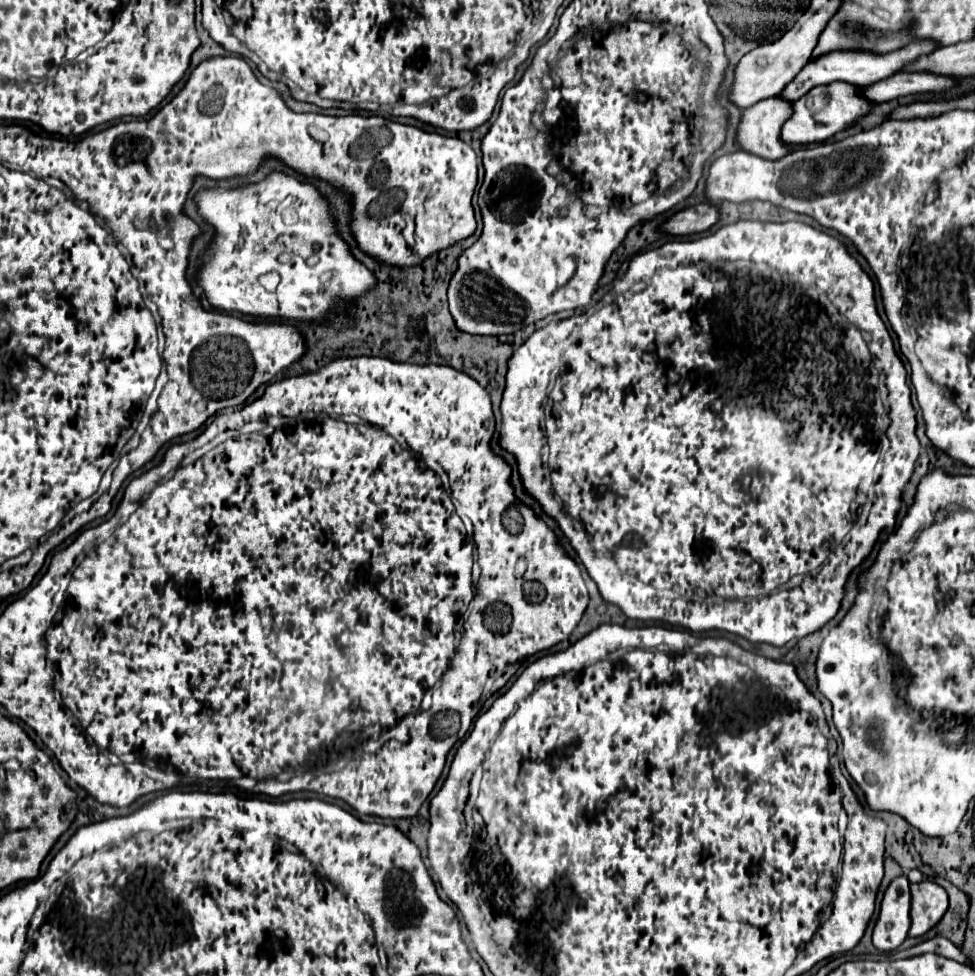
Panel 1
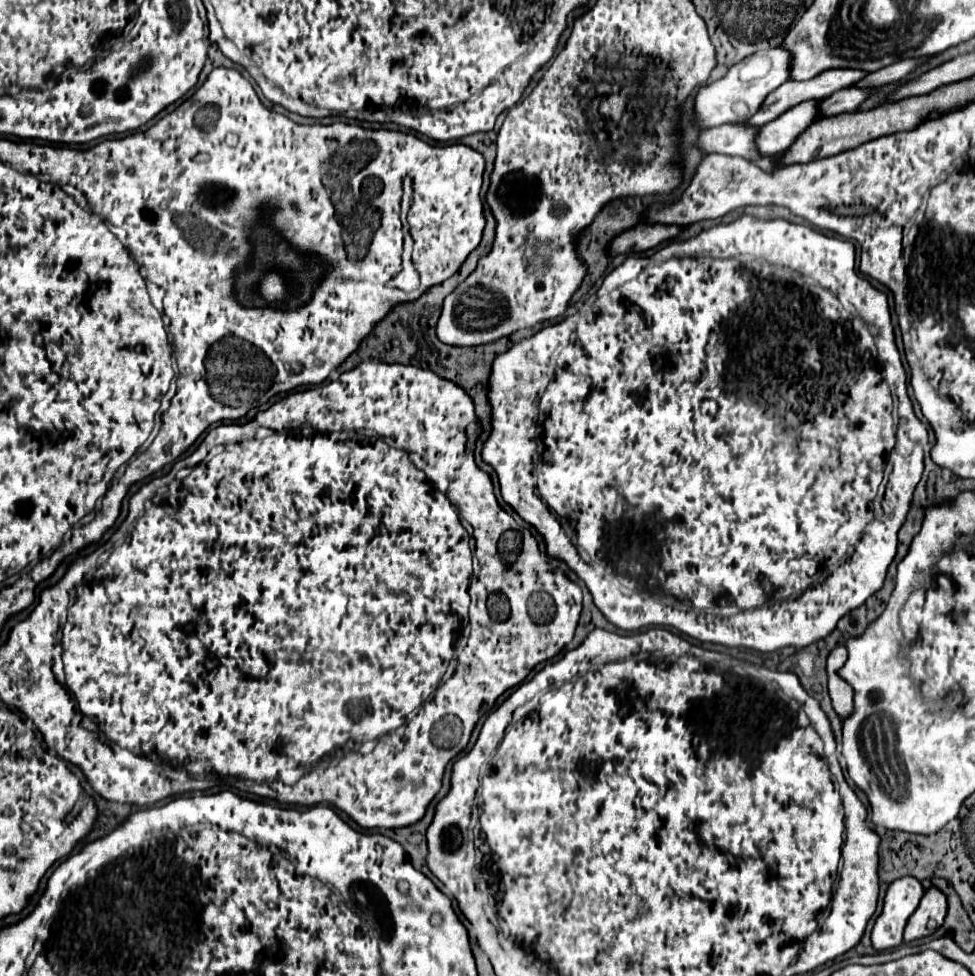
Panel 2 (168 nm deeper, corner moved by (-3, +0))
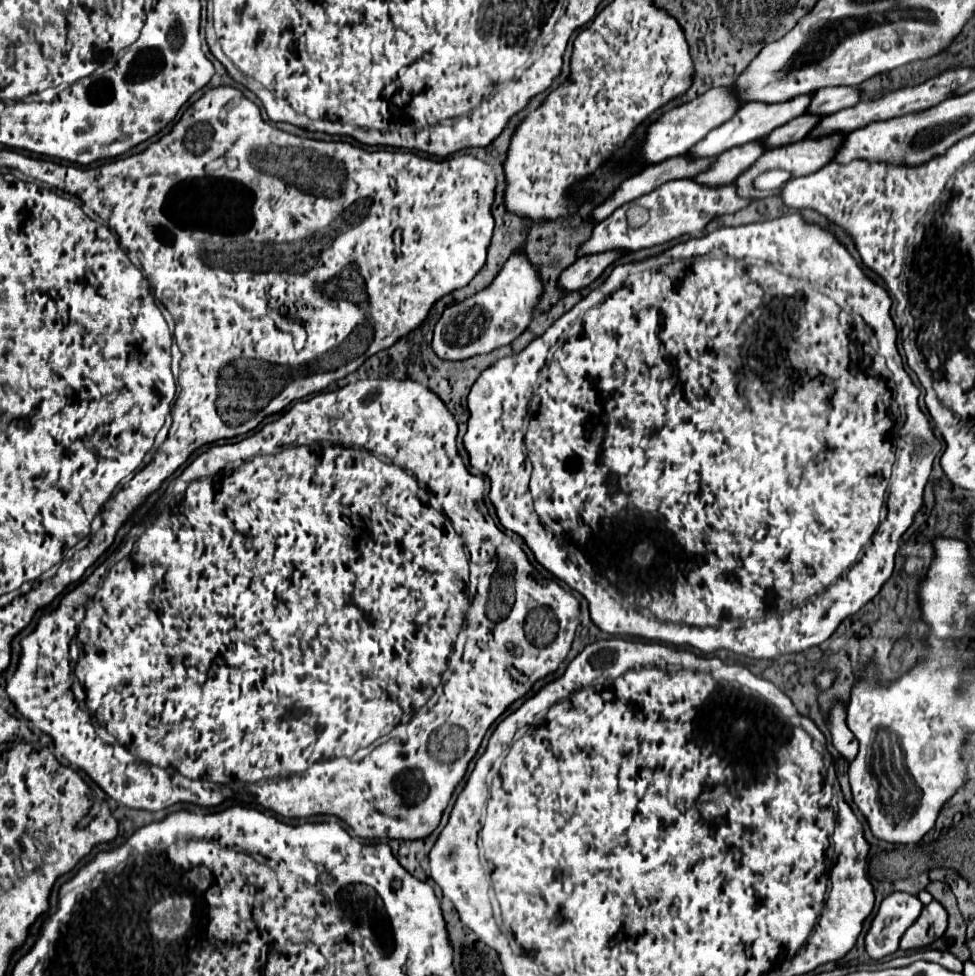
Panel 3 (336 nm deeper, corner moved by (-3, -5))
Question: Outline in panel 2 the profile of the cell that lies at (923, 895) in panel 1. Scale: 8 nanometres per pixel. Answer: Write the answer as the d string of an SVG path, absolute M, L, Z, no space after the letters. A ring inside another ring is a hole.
M937 887L927 889L917 911L907 921L903 941L909 943L935 933L943 925L945 913L947 913L947 899L943 897L943 893Z

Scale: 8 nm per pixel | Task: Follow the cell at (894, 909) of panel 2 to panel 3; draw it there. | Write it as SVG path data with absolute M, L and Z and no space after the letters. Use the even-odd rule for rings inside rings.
M891 892L887 898L883 898L865 938L867 954L873 960L893 954L899 948L903 932L915 922L921 908L923 904L919 898L907 892Z

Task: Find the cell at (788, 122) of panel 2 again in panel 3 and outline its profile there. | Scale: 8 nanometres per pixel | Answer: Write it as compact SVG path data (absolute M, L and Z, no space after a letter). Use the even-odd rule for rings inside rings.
M763 140L735 146L727 152L723 152L717 158L717 162L711 166L711 170L695 176L695 180L703 182L703 184L711 184L711 186L729 184L729 182L737 180L743 174L743 170L753 166L757 162L757 158L761 158L765 154L765 150L767 150L767 146L763 146Z

